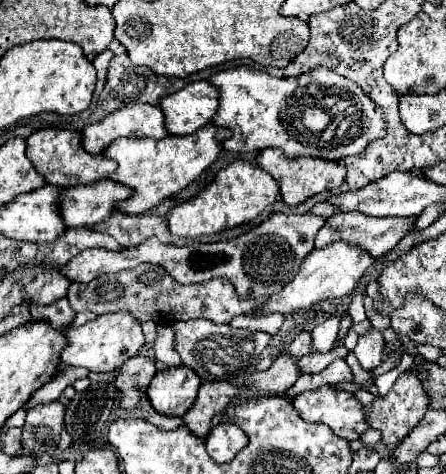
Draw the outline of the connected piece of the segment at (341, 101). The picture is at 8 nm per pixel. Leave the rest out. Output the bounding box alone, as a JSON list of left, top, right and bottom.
[210,66,386,162]

